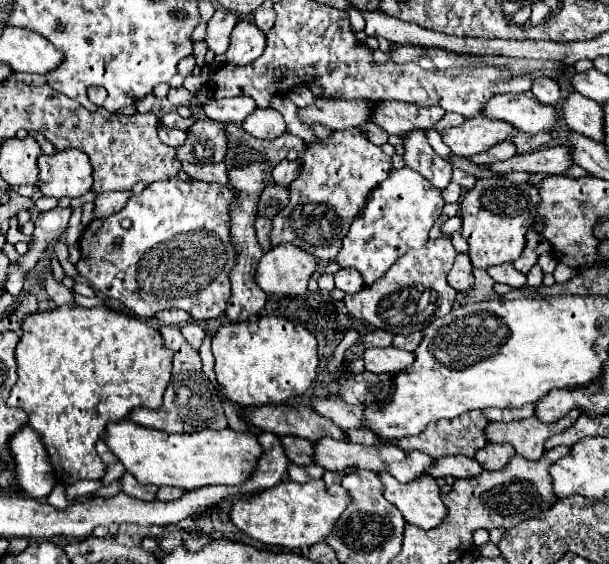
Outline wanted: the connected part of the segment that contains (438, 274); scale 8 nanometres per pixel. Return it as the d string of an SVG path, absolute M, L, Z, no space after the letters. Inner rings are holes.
M436 237L430 239L424 247L408 251L374 285L344 297L348 313L394 335L410 335L414 331L426 329L426 325L430 325L434 319L450 313L452 303L456 301L456 289L452 289L446 281L456 253L458 251L454 249L450 237Z

